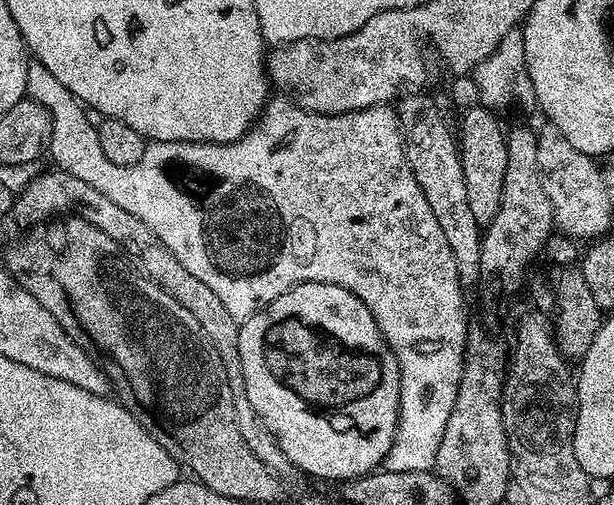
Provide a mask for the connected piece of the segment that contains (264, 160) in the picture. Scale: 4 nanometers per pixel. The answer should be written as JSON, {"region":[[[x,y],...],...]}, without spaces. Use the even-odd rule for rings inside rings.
{"region":[[[31,62],[27,66],[27,86],[25,95],[30,100],[36,100],[43,105],[51,116],[51,138],[47,149],[48,155],[60,171],[79,178],[88,187],[99,190],[103,198],[111,198],[115,206],[127,210],[127,214],[135,214],[139,222],[151,226],[155,230],[155,238],[183,262],[183,267],[190,274],[195,274],[199,282],[204,282],[213,293],[223,302],[223,307],[231,318],[239,322],[251,318],[261,308],[267,307],[275,298],[279,298],[296,284],[307,282],[323,282],[343,286],[355,294],[371,310],[371,318],[379,326],[383,338],[389,349],[395,354],[401,371],[401,393],[399,394],[399,418],[397,419],[397,433],[393,445],[383,465],[386,472],[428,472],[436,465],[439,442],[443,442],[443,430],[447,430],[447,418],[451,418],[451,410],[455,406],[455,398],[461,381],[461,367],[465,365],[465,300],[461,279],[455,266],[455,254],[451,254],[451,246],[447,246],[447,237],[439,227],[435,214],[431,214],[431,206],[427,206],[427,198],[423,198],[423,190],[419,190],[419,182],[415,182],[415,174],[405,157],[405,137],[401,135],[401,123],[396,111],[392,107],[377,104],[374,108],[360,108],[357,112],[344,112],[334,116],[324,116],[318,112],[306,112],[288,95],[277,94],[265,105],[261,119],[249,131],[244,132],[239,139],[230,144],[212,144],[211,142],[159,142],[146,143],[143,158],[135,162],[135,166],[115,166],[115,162],[107,159],[103,154],[103,146],[99,146],[97,124],[86,116],[86,107],[47,70],[47,66]]]}

